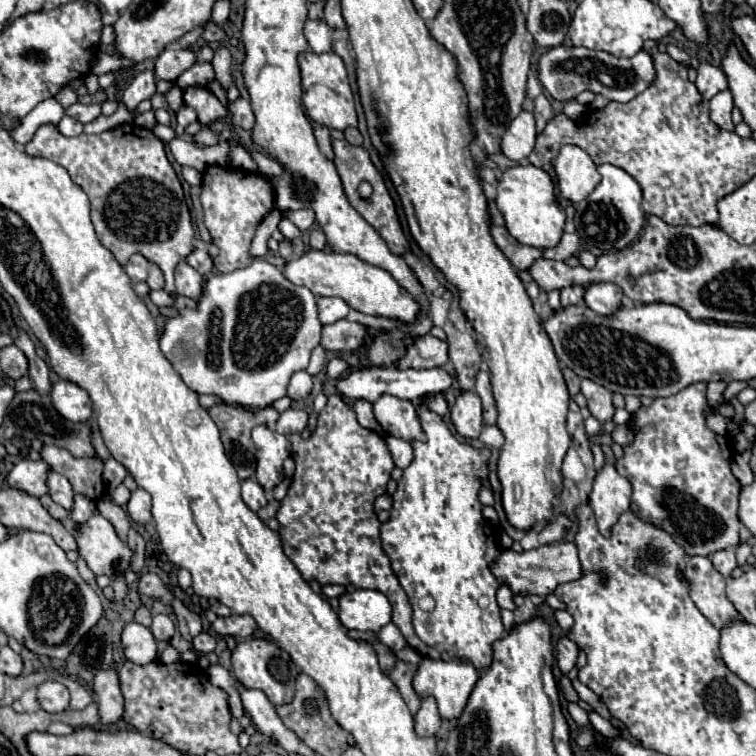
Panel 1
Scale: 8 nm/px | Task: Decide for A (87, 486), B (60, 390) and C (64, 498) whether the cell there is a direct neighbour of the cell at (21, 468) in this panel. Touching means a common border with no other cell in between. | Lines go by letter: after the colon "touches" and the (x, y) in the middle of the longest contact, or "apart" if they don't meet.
A: touches (45, 462)
B: apart
C: touches (47, 483)

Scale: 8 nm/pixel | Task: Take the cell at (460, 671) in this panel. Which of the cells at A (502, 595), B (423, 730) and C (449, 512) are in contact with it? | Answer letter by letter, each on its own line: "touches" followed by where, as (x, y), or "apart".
A: apart
B: touches (436, 704)
C: touches (462, 660)

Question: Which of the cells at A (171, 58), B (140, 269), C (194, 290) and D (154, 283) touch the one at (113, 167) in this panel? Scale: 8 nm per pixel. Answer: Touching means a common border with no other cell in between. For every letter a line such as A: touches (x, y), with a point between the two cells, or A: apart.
A: apart
B: touches (139, 254)
C: touches (172, 275)
D: touches (161, 272)

